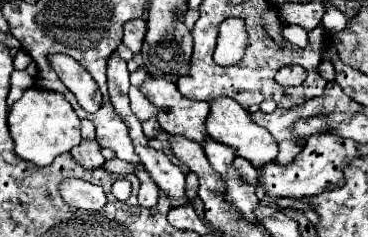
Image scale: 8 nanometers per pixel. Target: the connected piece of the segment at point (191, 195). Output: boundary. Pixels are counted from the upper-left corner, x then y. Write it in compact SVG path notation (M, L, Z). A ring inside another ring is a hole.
M187 173L187 183L185 183L185 193L187 193L187 199L193 203L197 199L197 187L199 187L199 181L197 181L197 175L195 173Z

